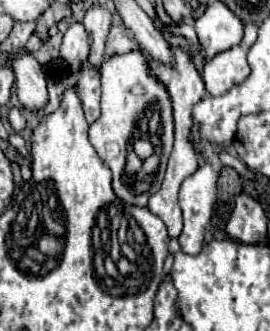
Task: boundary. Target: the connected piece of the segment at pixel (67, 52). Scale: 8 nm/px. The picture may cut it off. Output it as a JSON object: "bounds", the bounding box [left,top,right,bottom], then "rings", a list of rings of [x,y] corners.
{"bounds":[61,23,89,75],"rings":[[[73,23],[63,35],[63,43],[61,43],[61,57],[69,65],[71,75],[83,69],[87,55],[89,55],[89,41],[87,41],[85,27],[81,23]]]}

